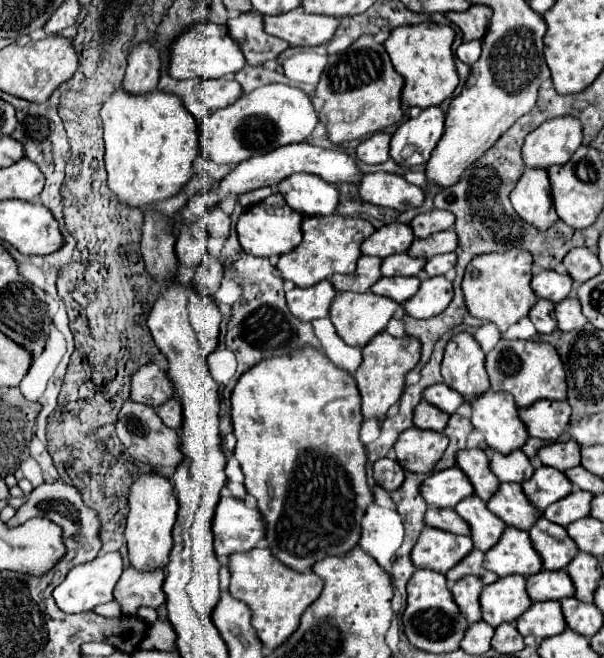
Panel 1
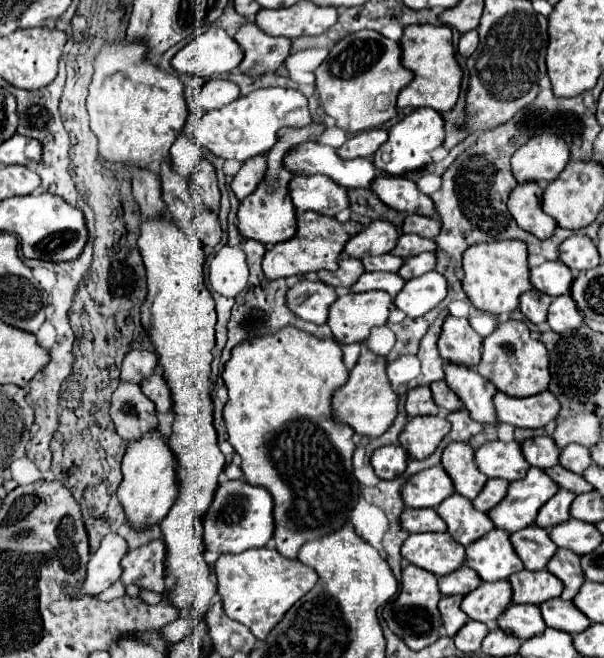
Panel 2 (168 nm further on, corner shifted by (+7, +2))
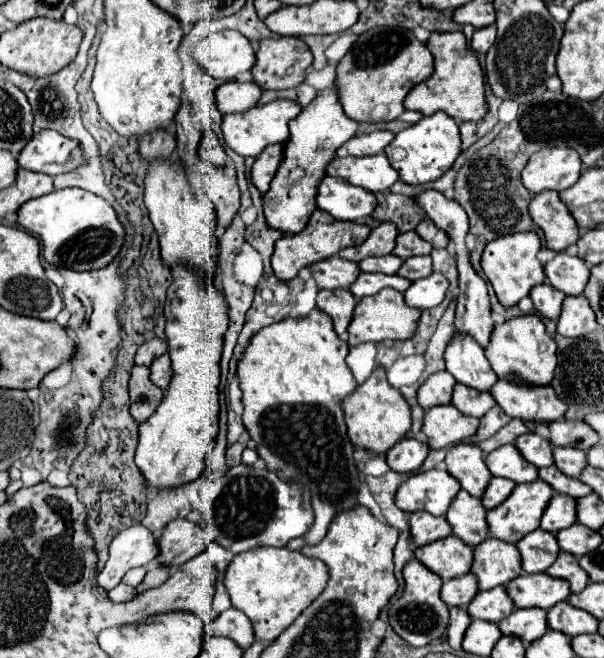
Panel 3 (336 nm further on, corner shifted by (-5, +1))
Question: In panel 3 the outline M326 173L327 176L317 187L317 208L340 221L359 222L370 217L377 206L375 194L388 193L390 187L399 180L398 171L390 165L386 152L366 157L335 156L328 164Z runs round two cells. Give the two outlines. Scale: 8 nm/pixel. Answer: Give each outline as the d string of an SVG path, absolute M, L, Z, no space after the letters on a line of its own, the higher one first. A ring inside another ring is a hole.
M386 152L366 157L335 156L326 170L327 176L345 179L347 183L363 187L372 193L388 193L399 180L396 169L390 165Z
M325 176L317 187L316 203L333 219L359 222L372 215L377 199L375 193L348 184L345 179Z

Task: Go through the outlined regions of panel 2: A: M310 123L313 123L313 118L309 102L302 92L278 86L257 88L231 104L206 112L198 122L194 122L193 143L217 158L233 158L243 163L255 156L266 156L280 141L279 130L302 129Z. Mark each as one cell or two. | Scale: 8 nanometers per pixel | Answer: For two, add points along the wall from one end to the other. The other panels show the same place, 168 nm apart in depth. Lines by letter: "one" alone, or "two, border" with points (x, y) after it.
A: one

